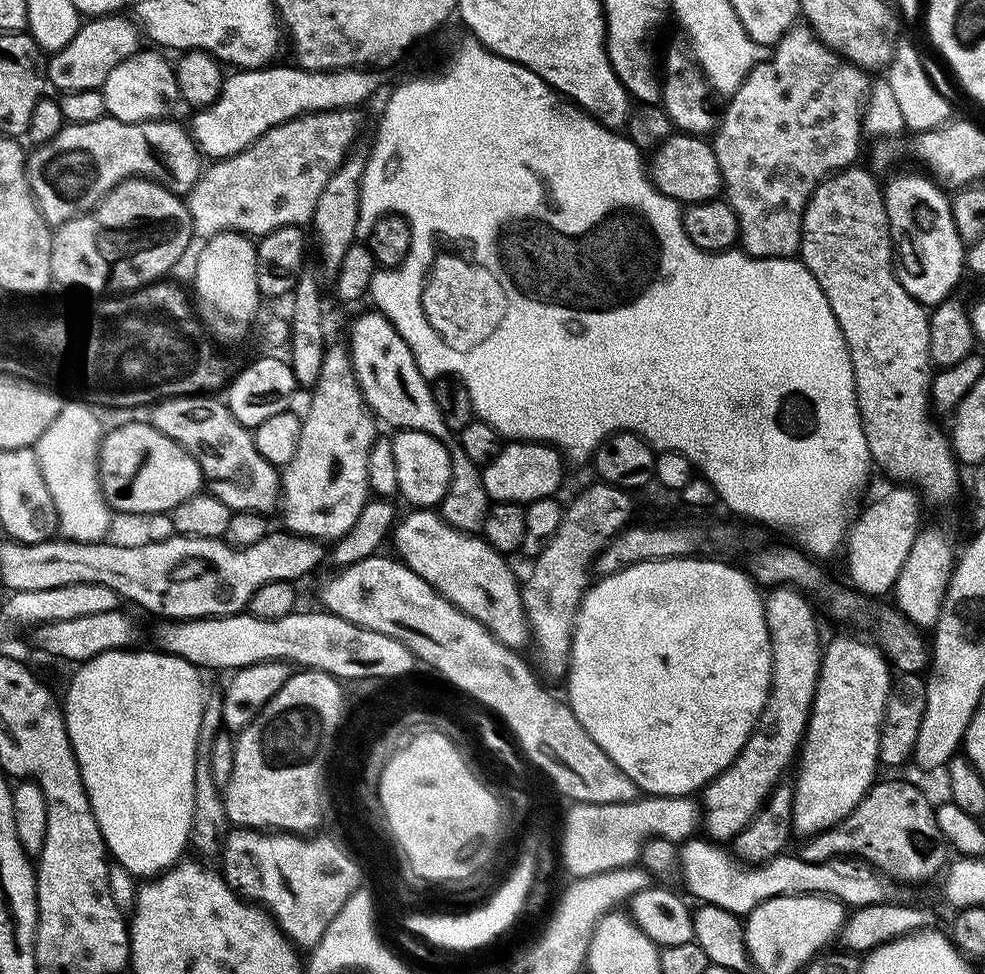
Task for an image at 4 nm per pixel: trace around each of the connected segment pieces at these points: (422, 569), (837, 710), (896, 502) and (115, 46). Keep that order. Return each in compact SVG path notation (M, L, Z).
M417 507L397 519L391 533L390 544L396 547L395 555L418 578L430 582L458 610L470 614L498 642L507 648L523 649L529 643L528 619L520 597L521 581L516 581L509 561L494 550L479 535L456 529L443 519L439 511Z
M848 635L852 636L836 636L829 644L827 641L826 654L820 657L820 677L816 683L812 713L808 728L804 731L804 743L798 753L798 767L795 769L792 830L800 838L816 836L833 828L839 820L845 820L877 779L880 727L892 689L894 669L875 644L859 635Z
M892 486L885 496L880 496L854 523L846 533L848 548L848 576L851 587L873 598L891 593L902 562L914 546L914 538L922 527L920 521L921 497L917 489L911 486Z
M128 14L93 16L81 23L78 34L62 46L62 50L51 53L46 60L46 80L57 88L57 93L77 92L78 90L103 89L110 70L118 62L126 62L135 52L141 51L142 32L135 19Z

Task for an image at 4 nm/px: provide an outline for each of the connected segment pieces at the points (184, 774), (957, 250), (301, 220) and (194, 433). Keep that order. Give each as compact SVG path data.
M121 650L118 652L103 652L93 658L93 660L85 660L79 665L80 668L72 676L72 681L68 684L68 693L62 696L62 707L64 709L64 721L66 722L66 730L70 734L70 742L74 746L74 754L78 758L78 766L82 770L82 782L86 786L86 794L90 798L90 806L94 810L94 818L98 822L98 826L102 830L102 838L104 846L108 849L111 859L115 863L126 866L126 870L130 870L130 874L137 878L151 878L160 875L166 869L171 868L177 860L185 855L184 847L187 849L190 844L192 834L191 812L194 810L194 760L195 760L195 743L198 742L198 726L199 719L202 718L203 706L205 702L206 692L200 689L200 676L196 665L186 662L180 656L169 656L167 652L159 650L151 650L152 652L136 652L137 650Z
M904 172L883 185L884 205L888 219L888 233L892 239L892 266L896 277L906 294L914 297L919 304L935 306L949 299L956 283L966 276L966 245L954 226L954 214L949 193L927 174Z
M355 108L307 112L305 116L266 130L266 134L259 136L250 147L243 148L238 154L209 163L209 168L207 165L206 170L201 171L200 181L186 196L193 233L197 237L207 238L219 232L243 232L249 238L261 238L279 227L307 225L314 214L314 206L318 206L318 198L326 182L330 182L330 174L338 170L355 145L352 143L360 132L360 114Z
M201 394L157 399L150 408L150 423L166 434L166 438L177 440L192 455L204 476L207 491L226 502L233 512L272 514L277 511L280 498L277 465L266 462L266 458L258 454L251 431L236 421L227 403L212 398Z

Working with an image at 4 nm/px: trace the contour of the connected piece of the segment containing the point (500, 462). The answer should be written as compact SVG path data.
M538 440L508 442L501 447L498 458L494 458L494 462L483 465L482 482L486 486L489 501L514 502L527 506L538 498L556 496L559 493L560 483L564 480L564 464L566 465L565 457L557 452L551 444L542 444Z

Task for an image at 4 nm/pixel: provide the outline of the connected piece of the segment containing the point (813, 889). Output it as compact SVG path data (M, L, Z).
M689 838L679 845L679 849L679 879L684 879L685 886L697 896L697 901L713 904L741 918L747 917L762 902L779 896L828 896L849 909L893 899L893 885L871 864L855 856L834 856L822 862L806 862L798 854L781 854L764 864L745 866L727 847L707 838Z

